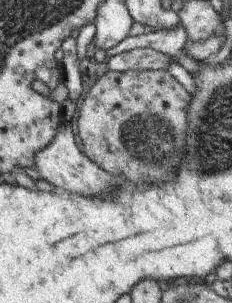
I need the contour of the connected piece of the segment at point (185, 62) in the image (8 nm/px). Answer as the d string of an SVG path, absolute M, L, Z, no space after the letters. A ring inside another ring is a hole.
M177 23L176 27L163 29L159 31L147 32L134 37L125 37L119 44L106 51L95 51L95 60L103 62L105 55L113 56L124 53L125 51L136 49L139 47L149 47L170 56L175 62L180 64L190 75L200 72L203 62L194 61L191 57L187 57L182 48L188 41L185 29L181 23Z

